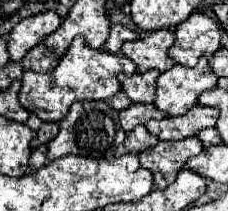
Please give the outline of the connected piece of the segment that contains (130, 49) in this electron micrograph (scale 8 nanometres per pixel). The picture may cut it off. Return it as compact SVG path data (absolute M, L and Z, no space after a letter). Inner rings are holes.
M156 30L146 38L134 40L134 42L124 42L122 52L126 58L134 60L138 66L138 72L146 70L160 70L166 72L174 66L172 58L168 56L170 46L174 44L174 32L172 30Z

